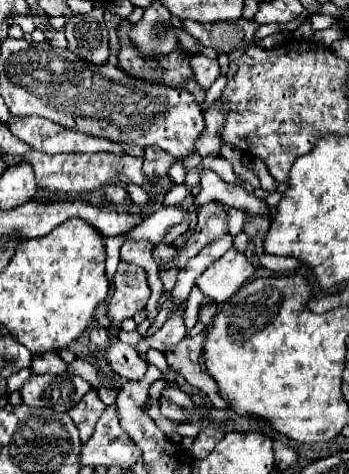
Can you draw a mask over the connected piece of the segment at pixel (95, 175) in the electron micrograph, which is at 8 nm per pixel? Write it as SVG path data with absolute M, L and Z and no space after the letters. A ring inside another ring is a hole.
M30 149L22 161L32 163L38 187L48 191L48 193L88 193L94 191L102 185L108 183L118 183L120 175L124 175L130 183L134 185L144 185L150 183L158 193L168 193L174 187L174 181L166 177L156 177L150 181L148 175L142 171L142 159L140 157L130 157L130 155L116 155L116 153L62 153L62 155L46 155L42 151Z

